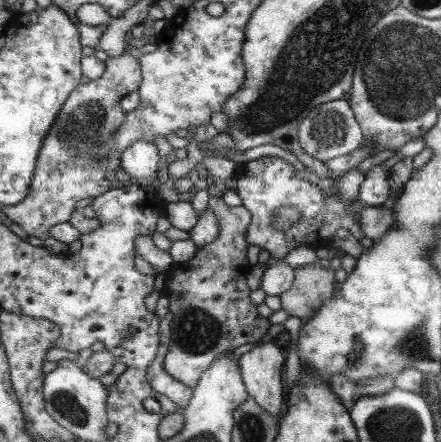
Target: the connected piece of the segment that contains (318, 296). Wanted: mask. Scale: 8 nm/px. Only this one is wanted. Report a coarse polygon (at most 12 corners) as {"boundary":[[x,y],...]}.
{"boundary":[[319,262],[294,269],[279,295],[291,316],[312,318],[331,299],[334,270]]}

